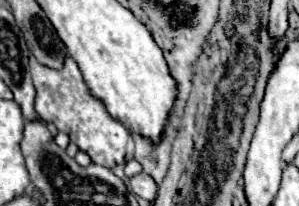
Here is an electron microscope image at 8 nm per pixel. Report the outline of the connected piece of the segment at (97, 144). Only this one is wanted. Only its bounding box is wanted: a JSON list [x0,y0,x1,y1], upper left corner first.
[30,58,130,168]

